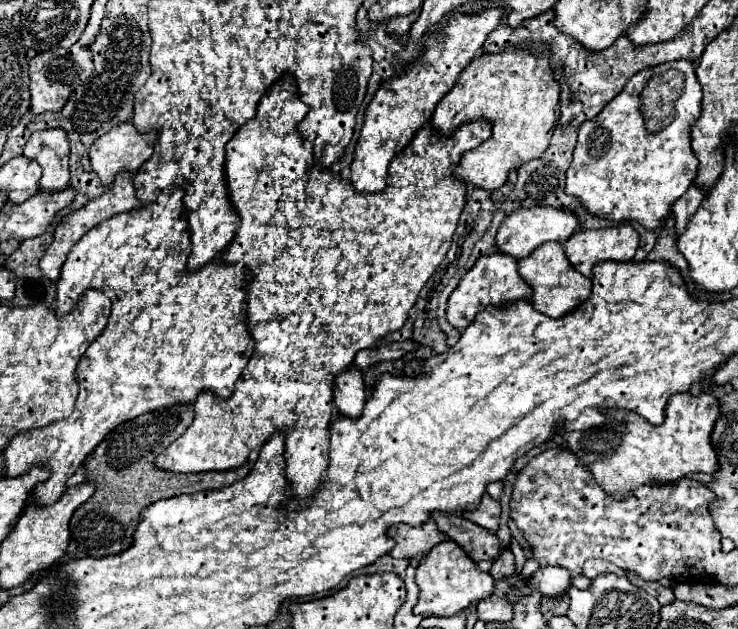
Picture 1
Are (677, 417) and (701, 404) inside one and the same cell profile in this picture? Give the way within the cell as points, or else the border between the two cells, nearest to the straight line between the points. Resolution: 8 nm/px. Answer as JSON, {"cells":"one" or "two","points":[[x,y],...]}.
{"cells":"one","points":[[671,409],[682,407],[699,400]]}

